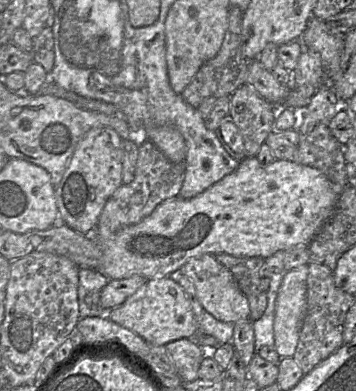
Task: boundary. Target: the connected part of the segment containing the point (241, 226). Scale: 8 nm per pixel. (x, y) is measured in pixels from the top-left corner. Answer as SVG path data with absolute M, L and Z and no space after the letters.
M246 156L240 161L240 164L233 172L223 177L220 181L213 184L202 193L189 199L181 198L179 195L166 199L161 202L152 211L152 213L145 217L141 222L128 226L115 233L113 236L110 236L109 238L98 239L96 236L94 236L94 231L87 236L93 237L93 239L101 248L102 256L98 271L107 276L110 280L127 278L133 275L140 275L146 279L162 278L169 276L177 269L181 269L181 267L188 260L200 257L204 254L216 255L220 253L227 253L236 257L262 257L266 259L279 250L287 251L295 246L309 245L324 223L331 216L338 198L339 194L336 192L336 187L319 169L307 165L302 165L292 160L281 159L275 160L273 163L268 165L264 165L258 160L256 156Z

